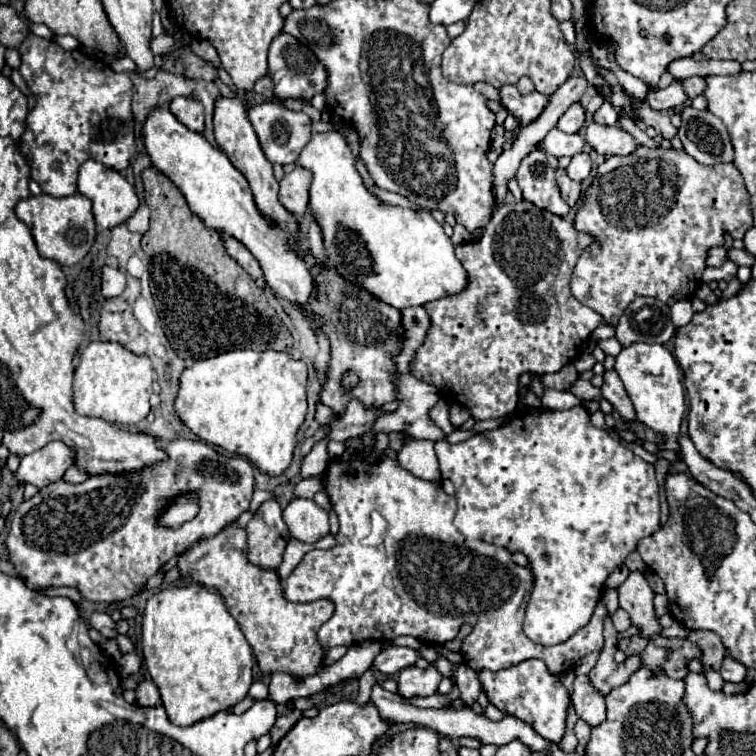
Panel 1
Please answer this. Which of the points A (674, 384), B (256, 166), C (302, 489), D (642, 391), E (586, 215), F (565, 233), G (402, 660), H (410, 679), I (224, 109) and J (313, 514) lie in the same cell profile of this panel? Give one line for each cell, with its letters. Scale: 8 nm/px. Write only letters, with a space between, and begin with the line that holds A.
A D
B I
C
E
F
G
H
J

